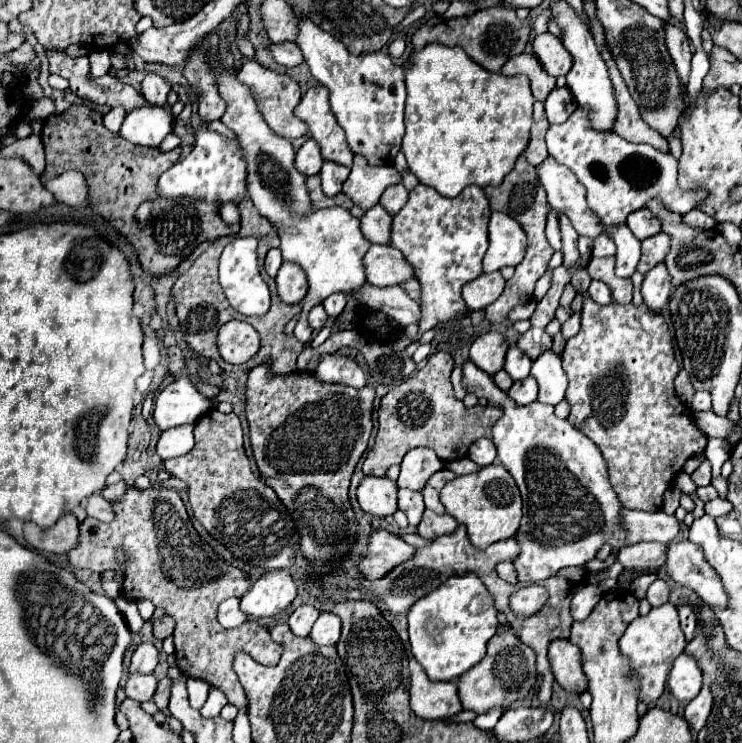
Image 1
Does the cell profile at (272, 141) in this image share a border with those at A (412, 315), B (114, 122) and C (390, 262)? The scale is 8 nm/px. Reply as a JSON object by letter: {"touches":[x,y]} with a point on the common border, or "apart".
{"A":{"touches":[357,289]},"B":"apart","C":{"touches":[365,265]}}

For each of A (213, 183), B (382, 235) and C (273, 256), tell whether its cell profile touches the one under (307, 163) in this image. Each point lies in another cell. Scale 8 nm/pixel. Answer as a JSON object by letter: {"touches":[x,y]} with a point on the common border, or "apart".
{"A":"apart","B":"apart","C":"apart"}

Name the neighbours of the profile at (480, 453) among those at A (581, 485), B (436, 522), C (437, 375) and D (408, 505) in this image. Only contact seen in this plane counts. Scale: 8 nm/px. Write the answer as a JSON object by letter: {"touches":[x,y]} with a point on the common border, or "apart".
{"A":{"touches":[495,448]},"B":"apart","C":{"touches":[475,440]},"D":"apart"}

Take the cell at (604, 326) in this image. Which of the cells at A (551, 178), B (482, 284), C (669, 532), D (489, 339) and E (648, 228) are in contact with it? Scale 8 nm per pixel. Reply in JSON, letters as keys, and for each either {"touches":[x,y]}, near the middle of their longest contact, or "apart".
{"A":{"touches":[570,221]},"B":"apart","C":{"touches":[642,510]},"D":"apart","E":"apart"}

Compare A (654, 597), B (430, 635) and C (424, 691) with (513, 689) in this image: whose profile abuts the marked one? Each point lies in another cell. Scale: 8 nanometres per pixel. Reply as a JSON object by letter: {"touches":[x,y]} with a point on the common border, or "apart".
{"A":"apart","B":{"touches":[481,659]},"C":{"touches":[458,695]}}

